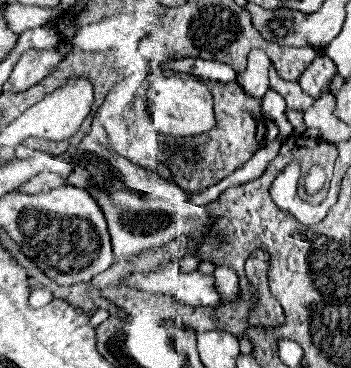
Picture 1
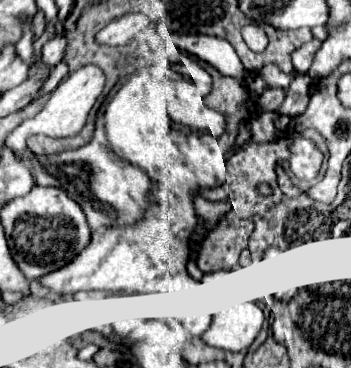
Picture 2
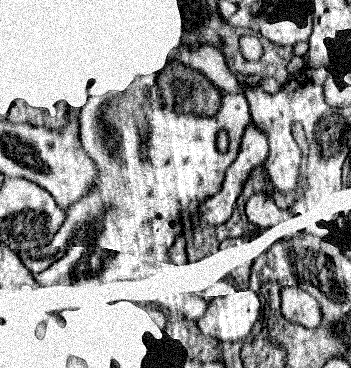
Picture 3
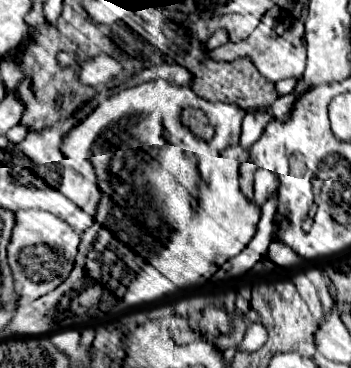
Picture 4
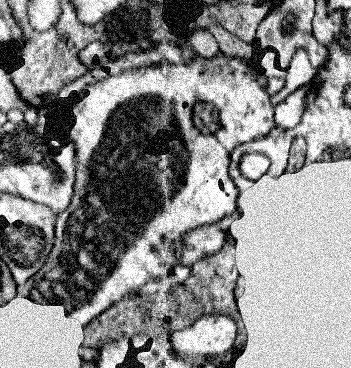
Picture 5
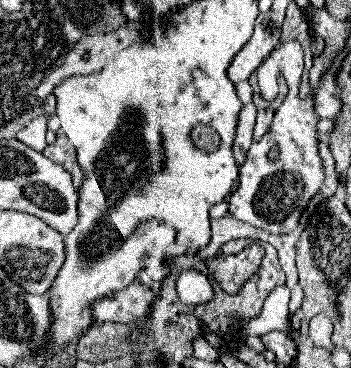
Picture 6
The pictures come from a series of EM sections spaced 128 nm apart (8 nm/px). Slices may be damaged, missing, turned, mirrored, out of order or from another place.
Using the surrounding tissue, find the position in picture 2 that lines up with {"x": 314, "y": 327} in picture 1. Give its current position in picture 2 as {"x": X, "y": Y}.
{"x": 301, "y": 323}

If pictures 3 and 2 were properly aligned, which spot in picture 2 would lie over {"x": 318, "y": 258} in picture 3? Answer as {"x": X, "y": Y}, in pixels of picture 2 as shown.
{"x": 314, "y": 224}

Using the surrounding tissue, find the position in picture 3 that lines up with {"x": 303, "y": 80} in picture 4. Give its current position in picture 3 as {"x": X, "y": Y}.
{"x": 298, "y": 53}

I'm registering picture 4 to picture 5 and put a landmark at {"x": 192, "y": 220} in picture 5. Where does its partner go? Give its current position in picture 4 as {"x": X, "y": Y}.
{"x": 213, "y": 255}

